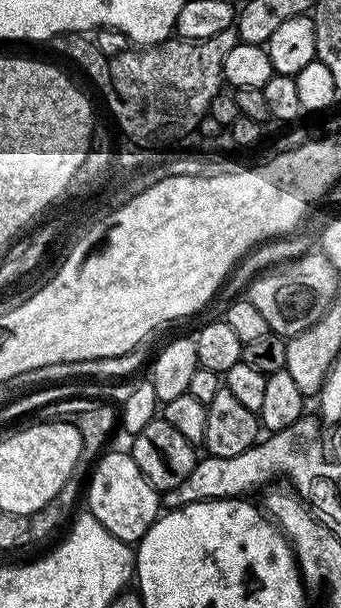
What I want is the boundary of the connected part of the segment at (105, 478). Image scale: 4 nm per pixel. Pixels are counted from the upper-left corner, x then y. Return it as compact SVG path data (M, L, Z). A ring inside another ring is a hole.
M109 450L101 454L95 464L96 472L88 483L87 510L114 537L129 545L139 544L162 511L162 495L142 477L138 465L134 465L131 454Z

